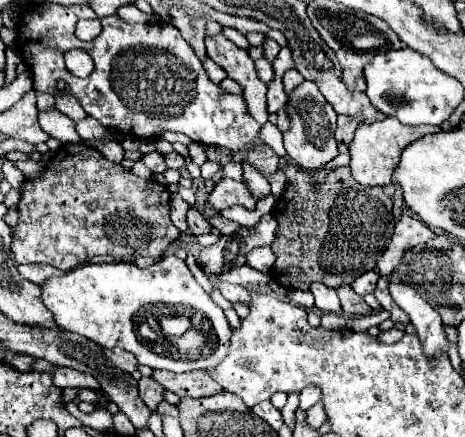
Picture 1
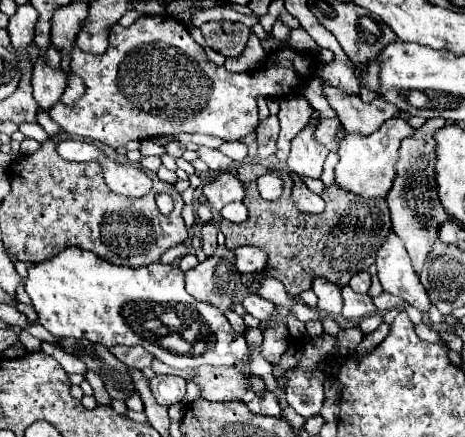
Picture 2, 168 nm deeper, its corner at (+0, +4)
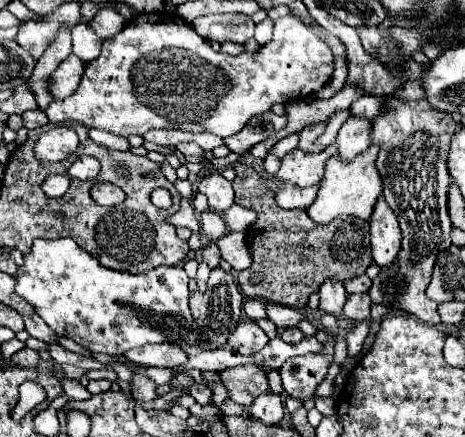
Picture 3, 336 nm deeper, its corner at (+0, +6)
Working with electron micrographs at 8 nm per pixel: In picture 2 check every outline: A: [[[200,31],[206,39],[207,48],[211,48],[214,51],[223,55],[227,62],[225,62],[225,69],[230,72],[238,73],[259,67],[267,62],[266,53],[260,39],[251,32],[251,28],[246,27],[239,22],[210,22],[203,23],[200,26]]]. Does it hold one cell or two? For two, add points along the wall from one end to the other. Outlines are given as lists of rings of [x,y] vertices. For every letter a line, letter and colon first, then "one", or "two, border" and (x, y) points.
A: two, border (250, 31), (241, 55), (228, 61)

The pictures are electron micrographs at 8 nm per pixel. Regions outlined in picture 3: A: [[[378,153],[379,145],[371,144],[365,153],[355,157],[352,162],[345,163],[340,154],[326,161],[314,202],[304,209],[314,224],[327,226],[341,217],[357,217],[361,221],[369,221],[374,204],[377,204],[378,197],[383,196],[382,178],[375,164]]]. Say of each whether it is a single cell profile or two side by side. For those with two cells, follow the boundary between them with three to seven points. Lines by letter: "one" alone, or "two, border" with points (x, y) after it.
A: one

